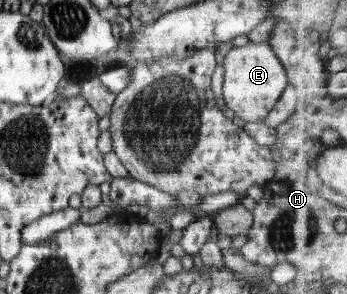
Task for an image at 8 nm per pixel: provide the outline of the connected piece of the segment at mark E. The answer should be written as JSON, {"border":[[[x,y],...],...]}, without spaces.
{"border":[[[249,41],[246,45],[232,47],[224,56],[224,81],[221,97],[232,112],[236,121],[262,122],[282,96],[288,86],[288,74],[278,54],[268,42]]]}

